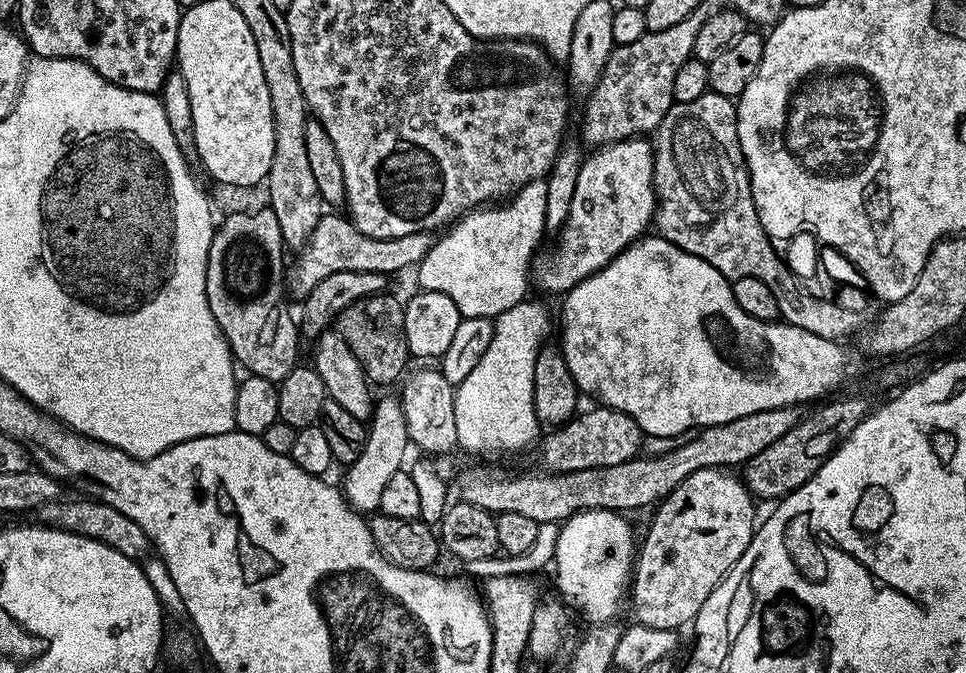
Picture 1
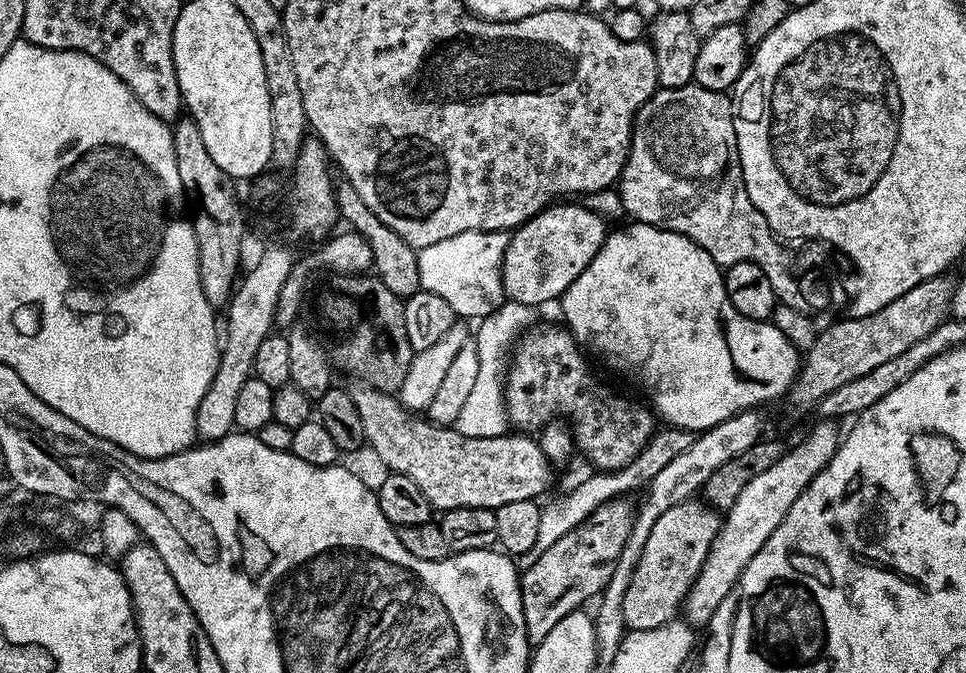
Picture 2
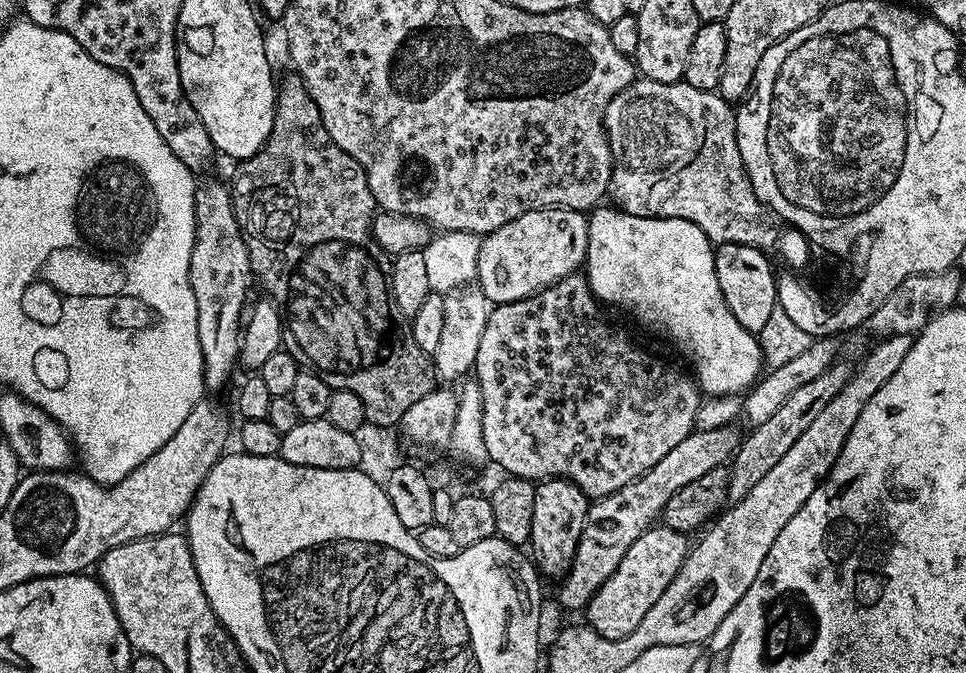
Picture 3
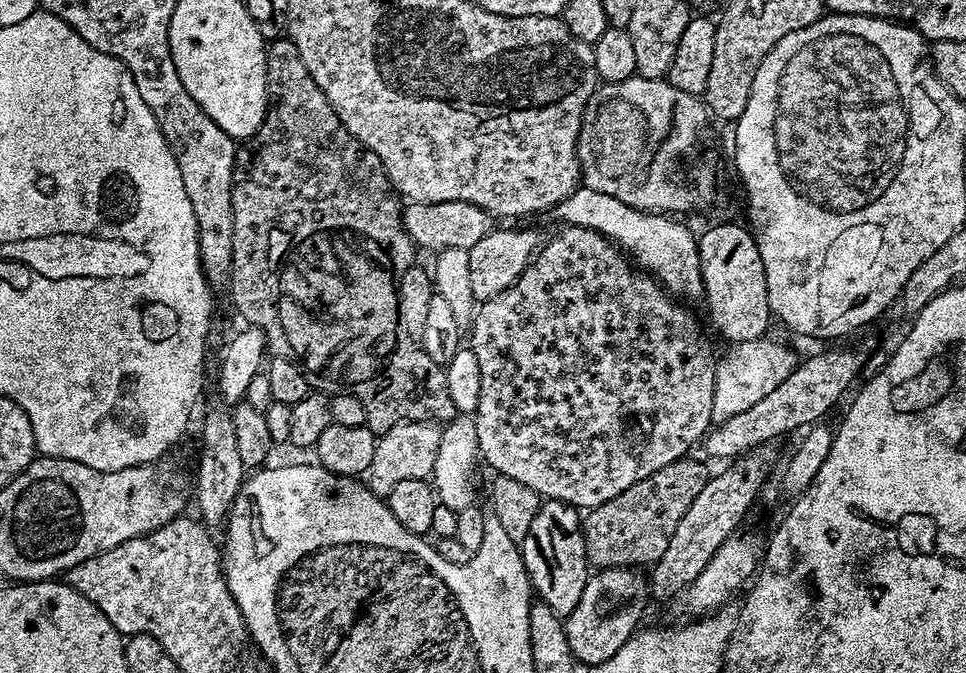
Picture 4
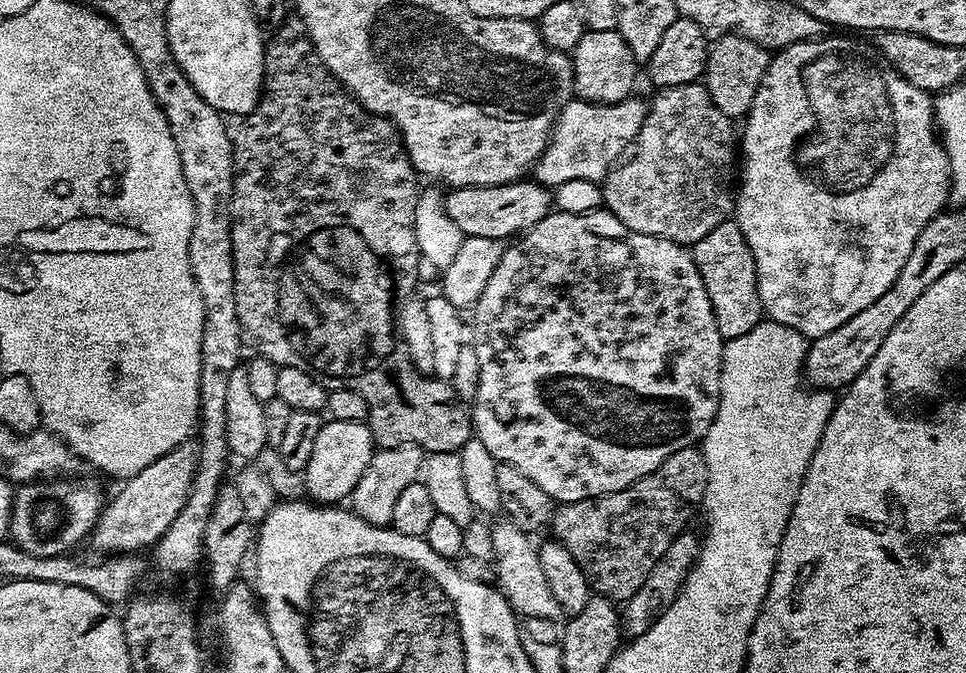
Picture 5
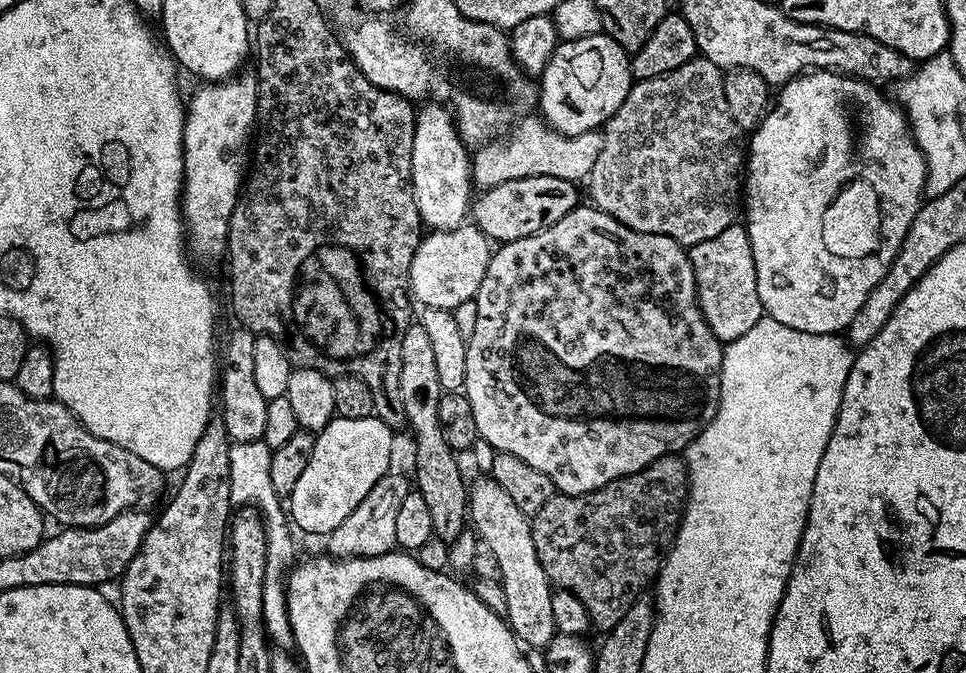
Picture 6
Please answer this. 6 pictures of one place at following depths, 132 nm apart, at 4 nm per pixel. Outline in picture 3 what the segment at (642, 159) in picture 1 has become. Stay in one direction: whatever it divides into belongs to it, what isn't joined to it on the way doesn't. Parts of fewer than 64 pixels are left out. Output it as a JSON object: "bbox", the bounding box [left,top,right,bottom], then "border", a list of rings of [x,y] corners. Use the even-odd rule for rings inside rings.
{"bbox":[476,208,588,304],"border":[[[543,208],[530,210],[502,226],[487,233],[481,239],[478,250],[478,270],[476,280],[478,287],[484,291],[486,298],[493,304],[518,302],[527,296],[533,296],[543,288],[549,288],[554,282],[573,275],[576,268],[585,263],[588,255],[588,216],[576,212],[573,208]]]}

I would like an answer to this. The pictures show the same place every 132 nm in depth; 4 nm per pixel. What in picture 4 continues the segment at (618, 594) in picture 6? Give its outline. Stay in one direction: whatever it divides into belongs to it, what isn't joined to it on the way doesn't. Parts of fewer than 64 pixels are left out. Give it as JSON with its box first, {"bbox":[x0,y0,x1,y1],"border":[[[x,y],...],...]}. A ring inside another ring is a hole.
{"bbox":[583,459,710,570],"border":[[[692,459],[675,460],[670,462],[670,466],[662,466],[662,470],[654,470],[650,478],[642,478],[642,482],[634,482],[630,490],[622,490],[622,494],[610,498],[610,502],[599,504],[583,517],[585,550],[589,565],[597,569],[634,568],[640,570],[645,566],[656,564],[658,558],[662,558],[670,538],[674,535],[674,529],[678,526],[678,522],[682,522],[682,514],[690,510],[694,498],[698,498],[698,493],[702,491],[702,486],[706,486],[710,475],[710,469],[703,464],[705,463],[703,459],[700,459],[701,461]]]}

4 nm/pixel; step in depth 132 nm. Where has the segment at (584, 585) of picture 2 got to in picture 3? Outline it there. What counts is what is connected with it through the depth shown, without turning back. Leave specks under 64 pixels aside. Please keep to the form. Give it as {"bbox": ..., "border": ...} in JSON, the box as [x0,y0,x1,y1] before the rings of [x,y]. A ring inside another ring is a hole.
{"bbox":[559,426,741,609],"border":[[[732,426],[705,428],[694,430],[670,454],[664,455],[646,474],[642,474],[634,482],[622,486],[622,490],[614,490],[614,494],[593,499],[588,506],[585,528],[578,538],[577,550],[572,565],[559,581],[560,604],[564,608],[587,609],[590,598],[598,594],[602,582],[618,570],[618,562],[626,555],[626,550],[634,546],[634,542],[654,522],[661,519],[666,502],[674,498],[682,486],[695,482],[715,468],[725,467],[731,461],[740,446],[741,433],[736,433]]]}

